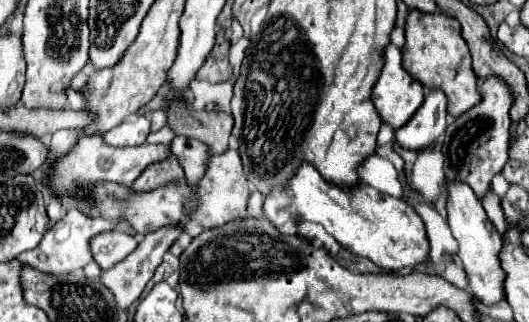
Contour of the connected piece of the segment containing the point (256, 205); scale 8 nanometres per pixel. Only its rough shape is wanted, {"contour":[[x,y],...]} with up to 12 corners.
{"contour":[[259,192],[251,193],[247,211],[251,217],[263,213]]}

